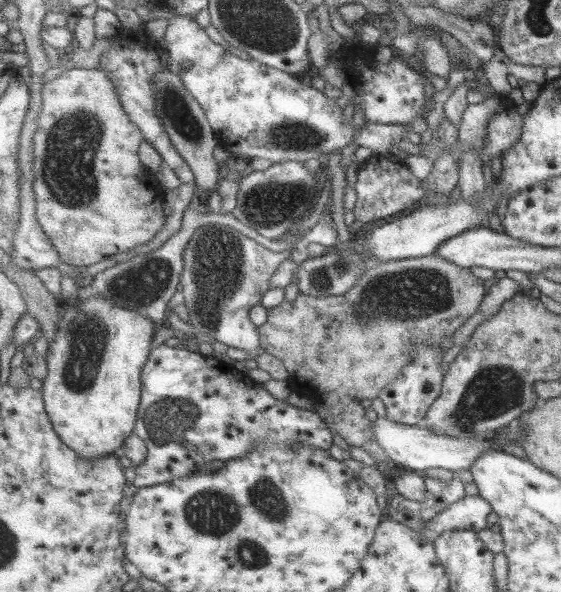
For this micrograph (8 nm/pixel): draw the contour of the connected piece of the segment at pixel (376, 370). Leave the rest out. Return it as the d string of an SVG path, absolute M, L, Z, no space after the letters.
M437 252L428 257L381 262L369 268L346 294L317 297L308 293L301 293L296 300L285 299L280 306L269 309L270 314L268 315L267 323L260 328L261 346L266 352L276 355L276 358L279 358L287 366L289 369L288 384L291 390L303 391L304 395L313 401L315 410L318 414L322 415L322 418L326 421L330 430L341 435L349 446L359 446L360 448L366 449L376 458L378 463L387 463L391 461L390 455L386 452L386 449L379 444L374 432L376 420L370 420L370 418L366 416L366 406L362 406L357 400L369 401L372 398L379 398L381 392L391 382L394 382L411 363L413 350L415 350L417 346L423 346L423 344L435 346L435 344L442 344L442 342L450 340L450 336L453 336L470 317L473 317L474 314L480 310L482 301L485 300L487 294L488 290L486 291L486 286L484 286L484 279L478 278L478 275L475 275L468 268L462 268L462 266L458 266L458 264L454 264L454 262L446 262Z

